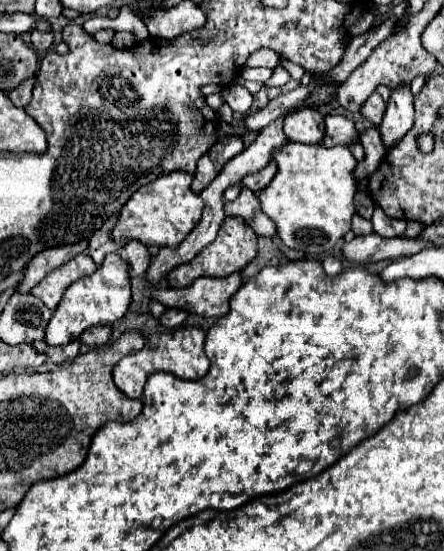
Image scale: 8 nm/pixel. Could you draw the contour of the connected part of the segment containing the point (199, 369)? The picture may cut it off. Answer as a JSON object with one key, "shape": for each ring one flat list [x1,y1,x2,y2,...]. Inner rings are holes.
{"shape":[[199,327,175,329,171,333,151,333,147,337,145,347,139,353,123,357,113,367,113,381,127,397,139,399,143,393,143,385,145,385,147,377,155,371,167,371,167,373,177,375,179,379,199,379,209,369,209,359,203,351,203,341,205,341,205,333]]}

